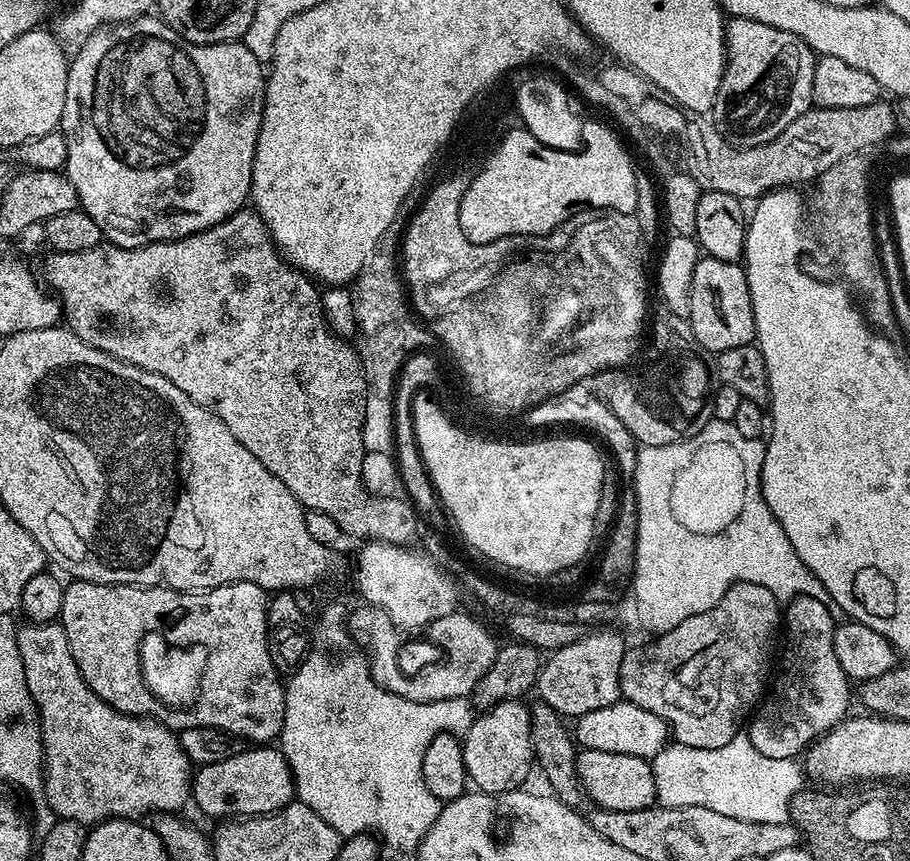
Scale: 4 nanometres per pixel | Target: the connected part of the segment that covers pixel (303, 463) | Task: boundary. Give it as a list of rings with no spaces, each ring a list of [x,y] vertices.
[[[241,210],[218,222],[218,226],[210,226],[198,234],[190,234],[181,240],[144,244],[140,248],[123,248],[117,244],[102,242],[97,248],[81,252],[52,252],[44,260],[44,276],[46,284],[48,279],[47,287],[60,301],[67,327],[72,329],[75,336],[122,362],[130,362],[142,370],[150,370],[174,382],[174,386],[178,386],[182,394],[211,410],[230,430],[230,434],[234,434],[234,438],[238,438],[238,442],[242,442],[242,446],[246,446],[246,450],[250,450],[250,454],[254,454],[254,458],[258,458],[258,462],[262,462],[262,466],[266,466],[270,474],[280,479],[307,511],[330,514],[330,518],[338,522],[345,537],[353,536],[354,539],[360,540],[359,542],[379,542],[389,546],[411,545],[411,540],[416,536],[416,524],[418,525],[415,508],[404,498],[372,496],[362,482],[362,458],[366,451],[364,428],[366,429],[366,417],[370,411],[370,385],[365,361],[361,353],[359,356],[348,345],[351,343],[345,337],[336,335],[332,325],[324,317],[324,310],[320,305],[321,289],[312,277],[297,270],[284,259],[280,249],[272,241],[272,232],[265,226],[259,212]]]

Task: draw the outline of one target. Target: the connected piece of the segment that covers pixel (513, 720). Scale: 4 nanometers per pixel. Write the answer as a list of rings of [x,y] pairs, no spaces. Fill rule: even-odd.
[[[519,699],[504,700],[493,708],[483,709],[473,719],[470,730],[462,737],[464,770],[482,792],[515,792],[528,775],[534,772],[531,744],[531,714],[529,705]]]

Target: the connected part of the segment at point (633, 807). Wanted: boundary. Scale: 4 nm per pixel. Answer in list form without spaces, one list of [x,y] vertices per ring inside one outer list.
[[[586,748],[577,751],[576,768],[587,799],[597,808],[636,811],[653,807],[657,803],[654,770],[648,760],[634,754],[610,754],[606,750]]]

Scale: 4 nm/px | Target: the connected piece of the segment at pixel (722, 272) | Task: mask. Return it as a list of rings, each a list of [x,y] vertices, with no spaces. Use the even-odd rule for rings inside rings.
[[[704,256],[700,259],[694,266],[694,282],[690,282],[690,314],[686,319],[692,325],[694,338],[709,354],[734,350],[734,346],[753,343],[756,339],[754,306],[750,302],[750,286],[746,282],[743,267],[737,262],[722,262],[713,256]]]

